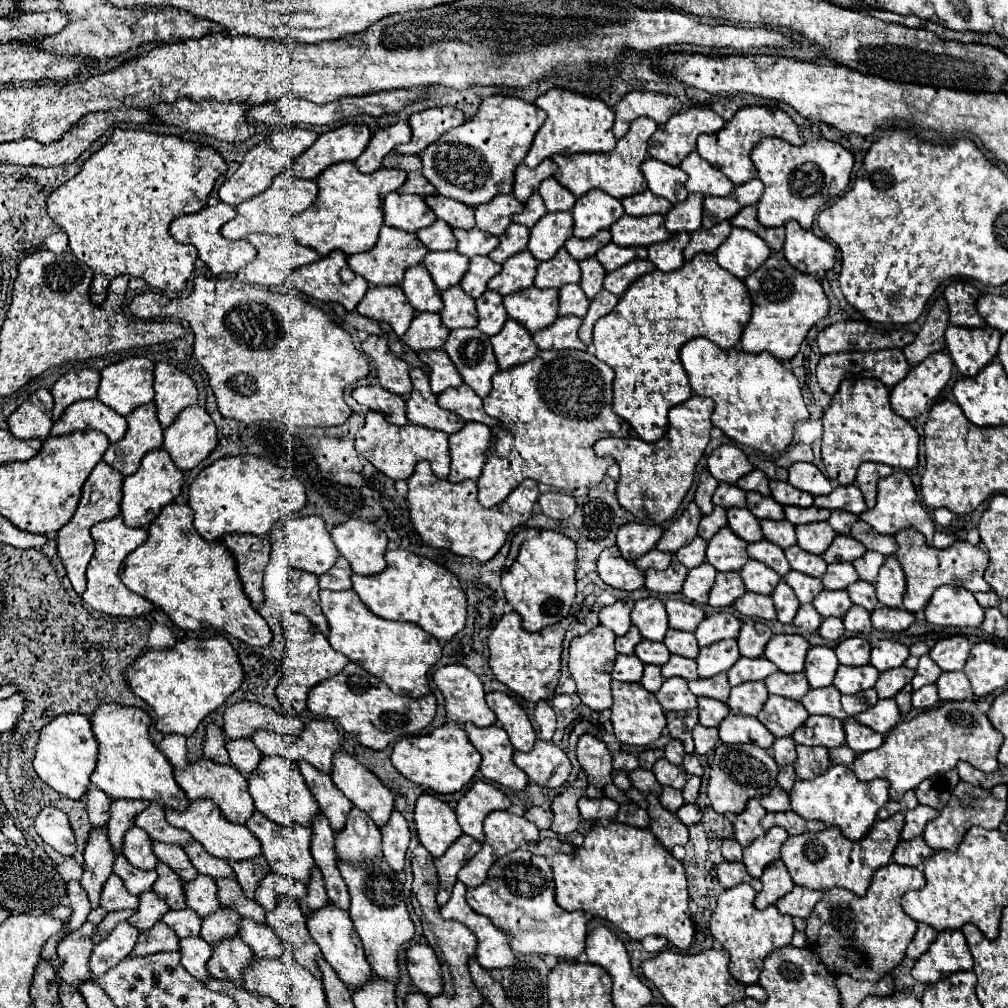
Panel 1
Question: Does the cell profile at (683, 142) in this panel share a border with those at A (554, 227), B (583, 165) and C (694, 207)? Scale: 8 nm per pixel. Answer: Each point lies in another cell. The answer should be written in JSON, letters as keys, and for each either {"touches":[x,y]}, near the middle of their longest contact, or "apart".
{"A":"apart","B":{"touches":[649,140]},"C":"apart"}

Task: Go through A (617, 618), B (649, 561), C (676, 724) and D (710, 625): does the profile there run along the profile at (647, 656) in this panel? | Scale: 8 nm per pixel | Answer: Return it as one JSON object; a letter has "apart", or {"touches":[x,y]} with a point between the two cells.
{"A":"apart","B":"apart","C":"apart","D":"apart"}

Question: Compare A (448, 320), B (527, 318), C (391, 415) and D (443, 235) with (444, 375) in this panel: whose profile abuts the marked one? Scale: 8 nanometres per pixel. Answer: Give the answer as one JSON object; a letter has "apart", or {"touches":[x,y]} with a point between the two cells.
{"A":"apart","B":"apart","C":"apart","D":"apart"}

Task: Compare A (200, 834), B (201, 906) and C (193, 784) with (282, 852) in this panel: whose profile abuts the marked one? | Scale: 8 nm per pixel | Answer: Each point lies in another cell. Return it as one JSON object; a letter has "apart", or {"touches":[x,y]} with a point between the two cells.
{"A":{"touches":[255,837]},"B":"apart","C":{"touches":[249,816]}}

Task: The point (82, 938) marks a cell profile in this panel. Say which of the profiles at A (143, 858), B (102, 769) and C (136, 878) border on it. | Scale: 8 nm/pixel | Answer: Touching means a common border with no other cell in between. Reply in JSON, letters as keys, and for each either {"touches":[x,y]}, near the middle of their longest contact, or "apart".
{"A":"apart","B":"apart","C":"apart"}

